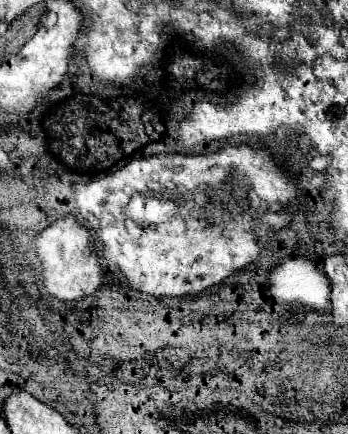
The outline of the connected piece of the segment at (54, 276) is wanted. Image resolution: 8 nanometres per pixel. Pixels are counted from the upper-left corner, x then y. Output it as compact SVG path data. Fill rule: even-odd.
M66 216L50 224L42 234L34 238L34 252L42 262L42 284L46 292L58 300L82 300L96 292L102 284L102 266L98 264L94 242L84 226L80 226L72 216Z

